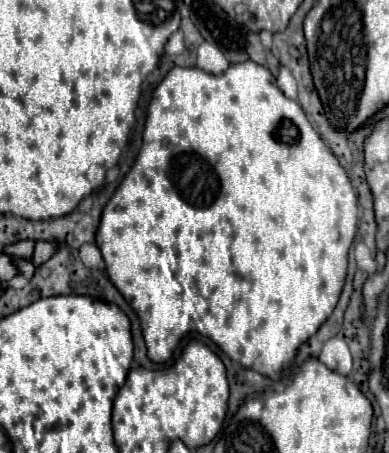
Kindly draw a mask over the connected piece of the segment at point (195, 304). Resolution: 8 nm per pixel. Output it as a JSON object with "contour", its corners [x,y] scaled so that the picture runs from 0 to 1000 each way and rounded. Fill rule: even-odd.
{"contour":[[[627,135],[591,143],[571,166],[545,166],[509,148],[442,148],[391,201],[365,298],[365,329],[350,347],[344,369],[329,377],[262,466],[247,541],[262,554],[283,620],[360,700],[380,788],[391,797],[404,804],[452,797],[486,757],[473,753],[483,751],[494,733],[519,735],[622,810],[658,815],[694,837],[720,837],[740,819],[761,770],[823,726],[823,717],[848,700],[869,669],[895,585],[895,550],[915,519],[915,492],[920,439],[889,377],[838,325],[812,285],[797,276],[776,236],[756,219],[740,219],[730,205],[720,205],[715,188],[704,188],[704,166],[684,148],[653,135]]]}

